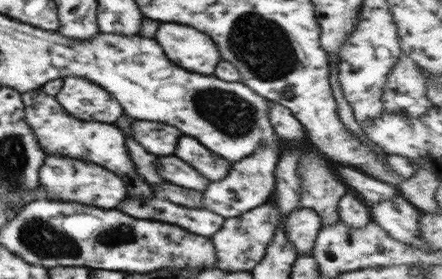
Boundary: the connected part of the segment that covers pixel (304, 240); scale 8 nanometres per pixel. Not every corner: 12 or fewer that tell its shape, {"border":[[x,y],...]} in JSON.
{"border":[[311,208],[286,216],[289,242],[299,254],[312,252],[320,216]]}

